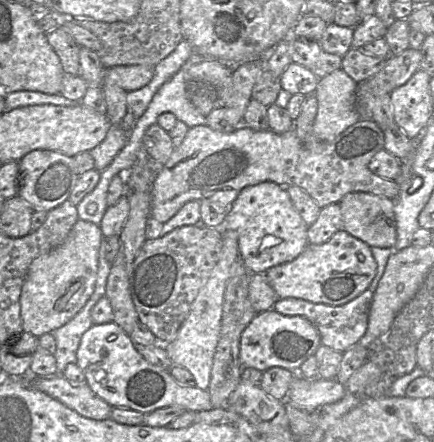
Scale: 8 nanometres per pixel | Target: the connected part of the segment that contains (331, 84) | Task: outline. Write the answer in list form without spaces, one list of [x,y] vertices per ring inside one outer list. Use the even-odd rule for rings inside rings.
[[[342,69],[319,79],[314,93],[318,109],[313,131],[320,140],[335,139],[360,119],[356,100],[357,84]]]

